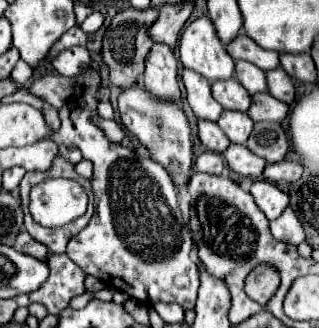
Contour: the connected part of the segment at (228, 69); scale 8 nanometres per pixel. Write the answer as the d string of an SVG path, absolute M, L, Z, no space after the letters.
M207 16L191 22L179 40L179 60L185 68L205 76L209 82L229 80L235 74L235 62L217 38Z

